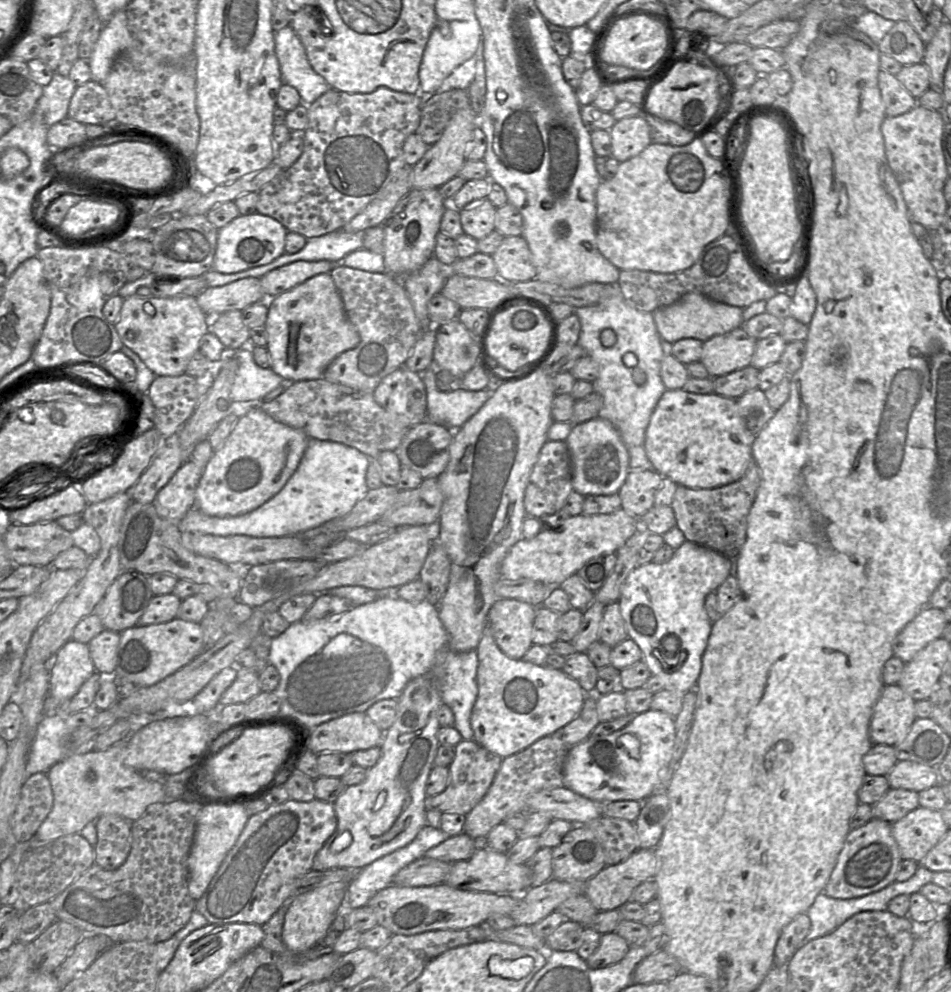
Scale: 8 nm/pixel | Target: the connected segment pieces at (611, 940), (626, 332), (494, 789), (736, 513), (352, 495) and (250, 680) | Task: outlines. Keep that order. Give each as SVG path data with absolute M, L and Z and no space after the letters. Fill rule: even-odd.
M616 932L601 934L597 949L586 959L593 969L604 968L621 961L629 951L628 942Z
M619 289L619 294L593 306L576 308L575 313L581 324L577 344L598 364L598 377L592 382L594 392L600 394L603 399L598 417L608 420L618 430L629 453L631 470L654 470L645 451L645 432L653 410L666 391L666 387L661 378L661 362L665 354L652 312L640 311L627 304ZM605 329L613 330L617 336L617 341L612 347L605 347L601 343L600 335Z
M552 736L540 738L531 746L523 751L514 754L502 760L500 769L498 770L495 779L487 791L483 799L466 814L464 824L464 833L476 841L484 840L489 832L498 824L505 821L510 815L527 809L527 798L535 792L541 790L549 790L564 786L564 766L568 751L568 747L564 742Z
M752 461L737 481L715 488L678 485L671 504L677 526L687 540L709 547L727 557L737 557L746 541L748 516L760 487L761 470Z
M309 438L307 448L294 474L285 486L260 507L237 516L209 516L197 507L177 522L178 529L188 533L217 536L251 537L295 536L350 512L369 488L366 473L370 458L342 443Z
M238 668L234 682L223 692L219 707L229 704L247 703L261 692L259 673L252 668Z

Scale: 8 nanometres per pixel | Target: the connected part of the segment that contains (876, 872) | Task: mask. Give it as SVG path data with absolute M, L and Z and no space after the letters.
M873 818L865 825L848 833L823 893L832 898L850 899L877 892L896 881L896 873L901 861L898 845L892 835L892 824Z

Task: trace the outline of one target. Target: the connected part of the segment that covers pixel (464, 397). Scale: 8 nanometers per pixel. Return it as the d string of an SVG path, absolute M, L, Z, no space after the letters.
M431 364L420 374L426 390L426 420L444 425L451 430L460 428L492 394L492 391L487 389L467 390L460 384L451 391L442 392L437 388L437 380Z

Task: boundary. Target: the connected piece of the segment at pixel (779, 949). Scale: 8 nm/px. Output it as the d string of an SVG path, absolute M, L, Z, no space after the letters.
M807 913L797 915L782 930L774 951L774 966L787 965L794 954L804 946L811 921Z

